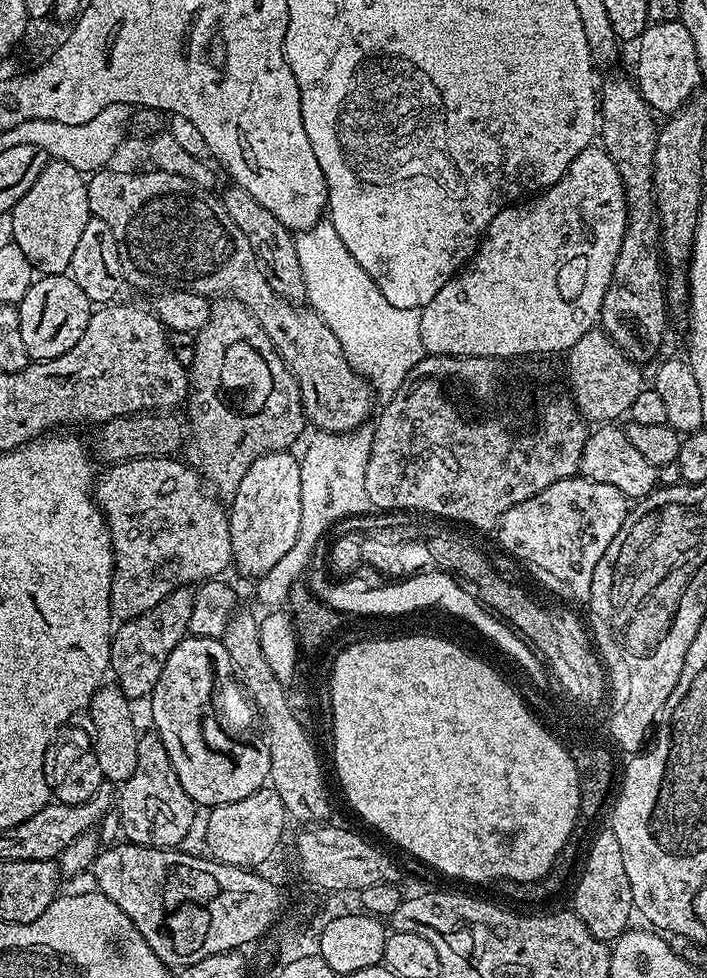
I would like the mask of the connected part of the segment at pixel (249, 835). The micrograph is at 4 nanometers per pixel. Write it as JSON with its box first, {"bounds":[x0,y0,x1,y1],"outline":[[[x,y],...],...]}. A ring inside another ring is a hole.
{"bounds":[208,788,286,870],"outline":[[[259,788],[250,798],[215,805],[208,816],[208,848],[211,859],[249,870],[259,869],[276,852],[284,836],[286,813],[282,798],[271,788]]]}

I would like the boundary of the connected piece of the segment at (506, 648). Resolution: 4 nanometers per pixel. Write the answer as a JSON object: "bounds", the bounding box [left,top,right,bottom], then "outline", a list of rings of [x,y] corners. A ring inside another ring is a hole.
{"bounds":[308,539,547,688],"outline":[[[327,539],[320,540],[312,551],[308,571],[308,587],[323,605],[344,612],[351,612],[352,610],[356,610],[356,613],[398,612],[400,615],[404,613],[413,615],[418,610],[436,606],[466,622],[494,643],[498,649],[502,650],[522,668],[523,672],[530,678],[530,684],[533,687],[540,688],[544,680],[547,681],[547,669],[532,646],[510,624],[489,612],[475,595],[454,576],[441,570],[434,574],[416,575],[408,580],[384,582],[381,583],[382,586],[368,586],[366,581],[358,578],[359,576],[350,576],[336,580],[340,582],[332,582],[329,570],[330,549],[331,543]]]}

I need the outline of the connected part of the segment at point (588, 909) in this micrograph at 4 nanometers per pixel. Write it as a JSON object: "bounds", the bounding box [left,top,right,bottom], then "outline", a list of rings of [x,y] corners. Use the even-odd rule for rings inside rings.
{"bounds":[571,827,634,942],"outline":[[[611,827],[591,837],[592,845],[588,848],[588,857],[583,857],[580,881],[576,884],[576,893],[572,896],[571,907],[576,917],[584,922],[586,930],[594,934],[594,938],[605,942],[615,941],[621,932],[629,927],[628,919],[634,916],[632,895],[630,894],[630,878],[626,878],[626,865],[622,862],[622,850],[618,846],[618,838],[614,838]]]}

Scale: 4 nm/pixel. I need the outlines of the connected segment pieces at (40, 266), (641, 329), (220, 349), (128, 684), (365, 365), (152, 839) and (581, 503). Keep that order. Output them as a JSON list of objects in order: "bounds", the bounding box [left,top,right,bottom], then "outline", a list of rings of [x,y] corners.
[{"bounds":[11,159,89,276],"outline":[[[49,159],[48,165],[38,174],[38,182],[18,198],[12,207],[11,243],[26,254],[37,273],[45,276],[58,276],[68,272],[70,258],[74,258],[74,249],[78,238],[89,218],[88,199],[86,198],[85,173],[67,165],[61,160]]]},{"bounds":[598,76,670,366],"outline":[[[612,76],[605,84],[603,81],[599,85],[598,116],[602,121],[598,128],[598,140],[614,166],[618,166],[629,219],[614,270],[608,279],[606,294],[602,298],[598,324],[629,358],[644,366],[647,360],[655,361],[661,355],[664,327],[670,315],[665,300],[666,268],[660,254],[660,229],[653,219],[656,215],[654,150],[658,120],[646,98],[642,98],[639,88],[624,76]]]},{"bounds":[186,298,306,498],"outline":[[[231,298],[217,299],[212,304],[206,326],[195,333],[194,340],[196,349],[192,352],[192,364],[190,360],[190,391],[186,401],[186,460],[221,497],[230,498],[238,490],[238,482],[242,482],[246,470],[250,470],[257,458],[293,447],[291,444],[306,429],[304,407],[296,380],[286,362],[278,354],[274,342],[270,342],[266,330],[262,330],[258,318],[249,308],[242,306],[242,302]]]},{"bounds":[110,587,195,702],"outline":[[[191,587],[174,590],[154,610],[146,610],[146,614],[138,614],[138,618],[123,621],[112,634],[112,662],[110,665],[114,683],[120,688],[125,698],[137,702],[151,697],[158,678],[162,675],[162,666],[166,666],[166,658],[178,642],[188,635],[190,614],[194,610],[195,591]]]},{"bounds":[296,218,426,401],"outline":[[[327,218],[299,233],[296,236],[296,249],[298,263],[302,265],[302,279],[306,282],[307,307],[318,313],[330,330],[334,330],[334,338],[342,342],[342,352],[346,354],[346,362],[350,362],[352,369],[368,381],[373,393],[379,399],[381,396],[381,401],[388,401],[398,386],[406,382],[406,374],[410,374],[410,370],[414,370],[414,366],[418,366],[418,362],[426,355],[420,329],[421,309],[402,310],[398,306],[390,306],[390,302],[382,298],[382,290],[378,290],[370,274],[366,274],[366,270],[354,262],[354,254],[346,250],[346,242],[338,238],[338,230],[334,230],[331,220]]]},{"bounds":[118,731,198,848],"outline":[[[145,731],[137,742],[134,774],[122,784],[118,792],[118,813],[123,839],[127,843],[141,844],[147,848],[175,848],[183,845],[183,840],[191,834],[192,827],[196,824],[196,812],[198,805],[190,798],[190,794],[186,794],[186,790],[182,790],[182,782],[178,782],[178,774],[174,774],[174,766],[170,762],[170,754],[166,754],[166,746],[162,746],[155,731]]]},{"bounds":[494,478,629,602],"outline":[[[580,478],[559,480],[554,486],[546,486],[542,494],[510,506],[510,510],[500,516],[494,535],[514,559],[537,568],[562,591],[586,602],[594,582],[594,566],[602,562],[606,546],[610,546],[618,530],[622,530],[629,511],[628,497],[614,486],[593,484]]]}]

